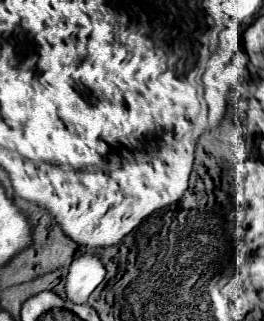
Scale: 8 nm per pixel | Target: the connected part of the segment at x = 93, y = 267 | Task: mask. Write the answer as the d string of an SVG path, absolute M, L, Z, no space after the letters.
M90 254L76 258L70 264L66 284L64 284L66 298L74 304L86 304L88 296L104 280L104 276L106 276L106 270L98 258Z

